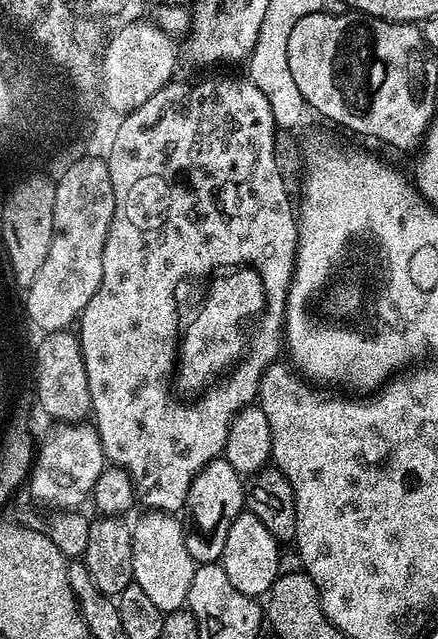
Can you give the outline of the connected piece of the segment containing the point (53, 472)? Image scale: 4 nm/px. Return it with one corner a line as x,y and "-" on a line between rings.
89,422
58,423
36,447
36,462
28,479
30,495
46,509
78,509
87,502
108,460
102,451
97,426

